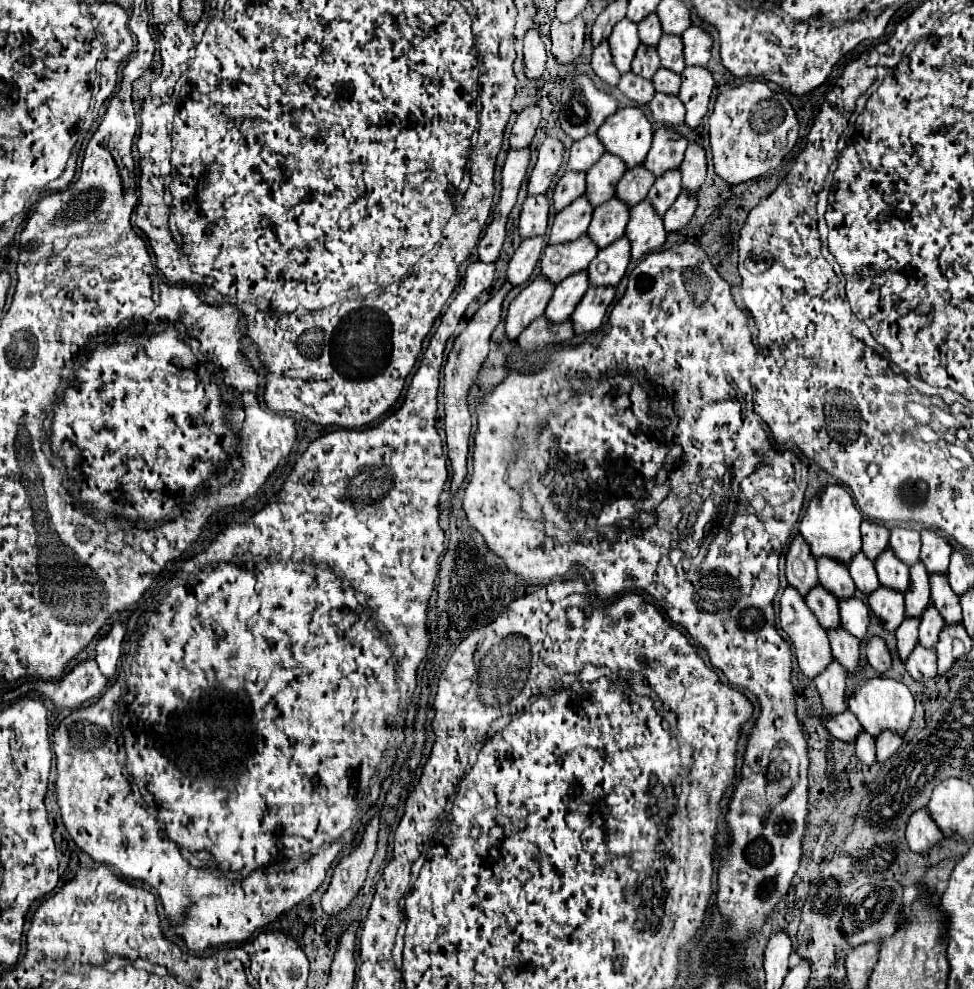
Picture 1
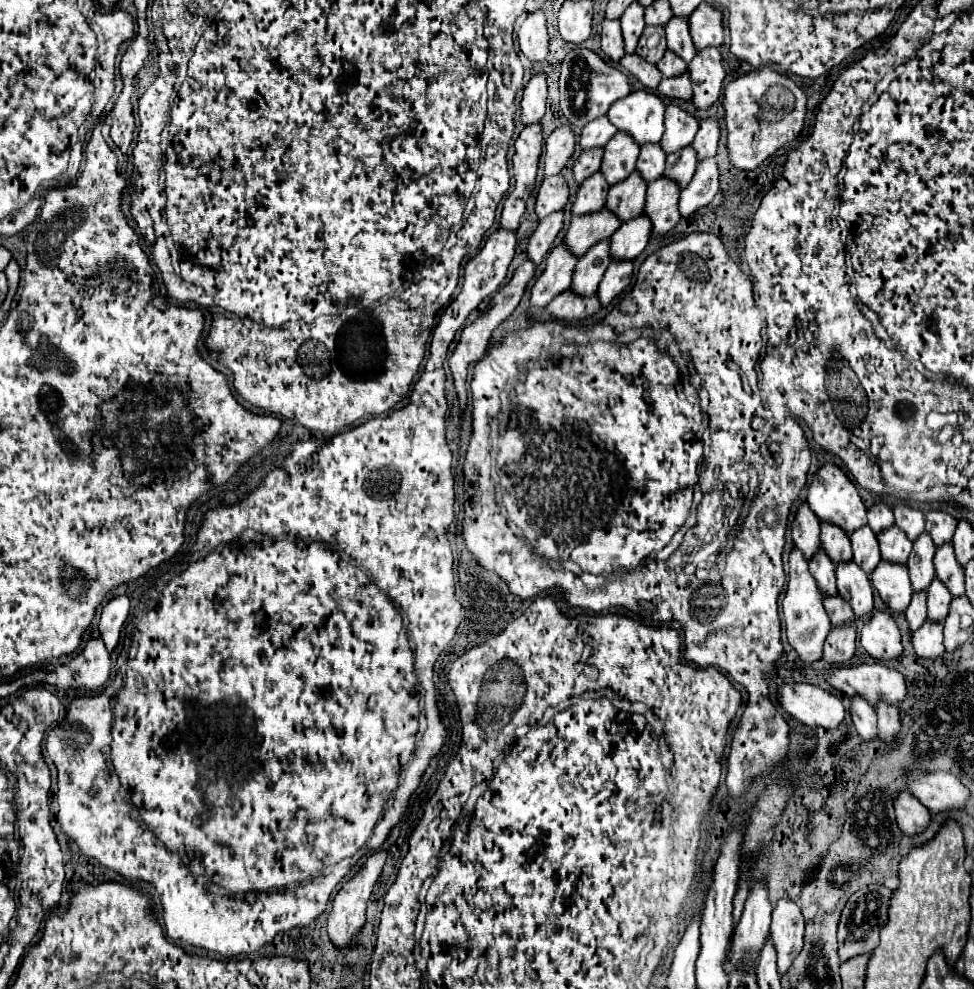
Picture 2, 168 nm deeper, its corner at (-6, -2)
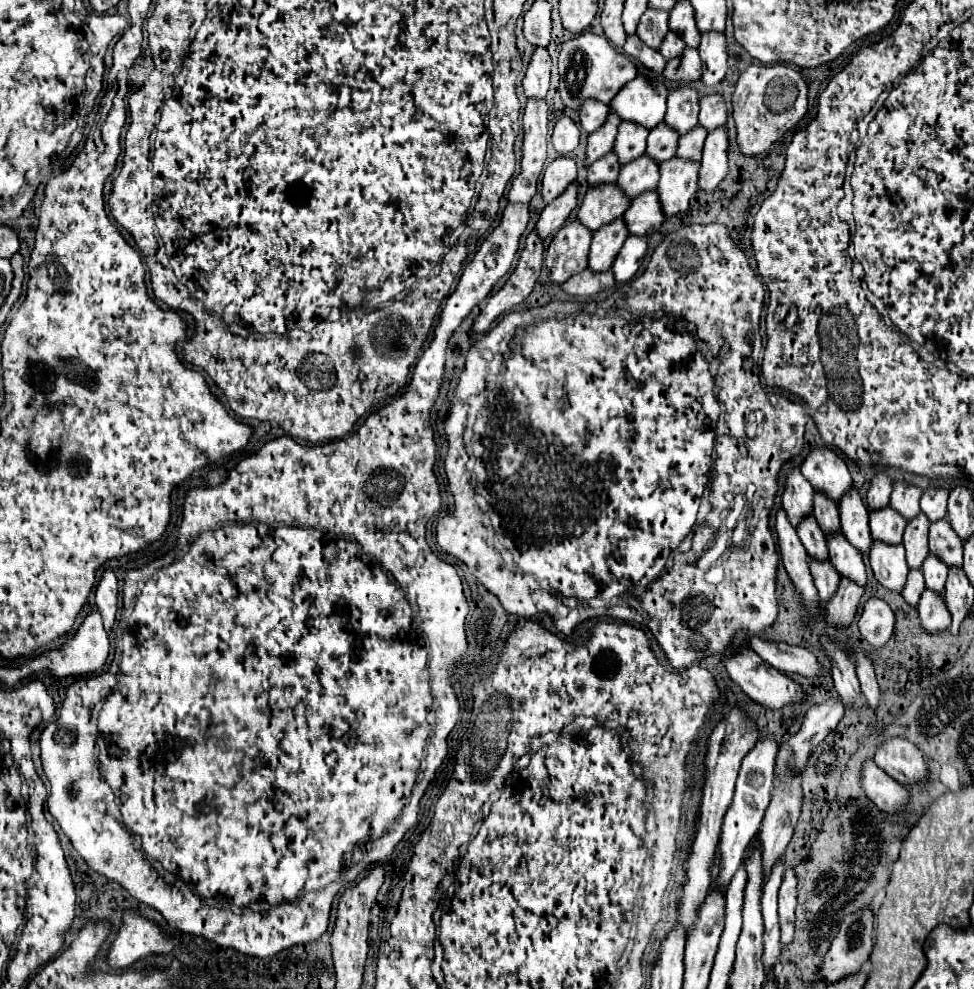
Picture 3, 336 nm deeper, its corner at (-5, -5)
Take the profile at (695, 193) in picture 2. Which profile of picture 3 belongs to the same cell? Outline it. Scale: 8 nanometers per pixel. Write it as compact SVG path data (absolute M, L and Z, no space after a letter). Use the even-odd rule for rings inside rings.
M719 126L707 136L703 146L703 160L699 170L699 190L711 192L727 174L727 148L729 134L727 126Z

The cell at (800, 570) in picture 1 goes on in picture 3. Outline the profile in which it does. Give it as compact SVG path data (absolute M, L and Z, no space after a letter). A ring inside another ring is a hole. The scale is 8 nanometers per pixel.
M791 468L785 476L785 488L781 494L781 504L793 522L797 526L807 514L813 510L813 486L809 486L809 480L799 472L799 468Z

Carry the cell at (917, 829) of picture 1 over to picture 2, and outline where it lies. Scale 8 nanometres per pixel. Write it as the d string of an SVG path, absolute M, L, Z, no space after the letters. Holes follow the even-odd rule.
M900 793L894 801L894 807L896 807L898 827L906 835L922 833L932 821L932 813L918 799L914 799L914 795L910 795L910 793Z

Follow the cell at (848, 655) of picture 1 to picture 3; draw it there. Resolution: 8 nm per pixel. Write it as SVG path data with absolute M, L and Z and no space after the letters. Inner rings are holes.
M809 558L809 570L813 576L813 584L819 592L819 598L823 602L829 602L837 590L837 584L839 584L837 570L833 570L833 566L829 566L829 560L817 562L817 558Z

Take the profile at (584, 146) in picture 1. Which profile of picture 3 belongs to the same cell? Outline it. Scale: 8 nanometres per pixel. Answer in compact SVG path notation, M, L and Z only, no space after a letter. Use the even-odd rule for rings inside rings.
M585 102L585 106L581 106L581 112L579 112L581 126L589 134L599 130L607 120L607 112L609 112L609 106L605 106L603 102Z

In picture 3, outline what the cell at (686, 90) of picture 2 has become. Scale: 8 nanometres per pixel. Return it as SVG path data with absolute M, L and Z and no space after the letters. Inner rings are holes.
M685 48L681 58L673 58L673 62L667 62L663 76L667 80L673 80L673 82L691 84L691 82L701 78L701 70L703 70L703 66L701 66L699 52Z

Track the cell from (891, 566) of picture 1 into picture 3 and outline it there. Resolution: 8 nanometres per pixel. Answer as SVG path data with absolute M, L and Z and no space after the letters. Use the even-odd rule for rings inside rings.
M887 506L885 510L871 510L869 524L873 538L889 544L901 544L903 530L907 526L905 518L901 518L901 514L897 514L897 510L893 510L891 506Z

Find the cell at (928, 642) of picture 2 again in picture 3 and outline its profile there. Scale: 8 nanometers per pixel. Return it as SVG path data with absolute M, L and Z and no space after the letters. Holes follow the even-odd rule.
M925 588L925 594L921 594L921 602L917 604L919 618L925 630L937 632L945 630L951 624L951 614L949 608L945 606L943 594L933 594L933 590Z

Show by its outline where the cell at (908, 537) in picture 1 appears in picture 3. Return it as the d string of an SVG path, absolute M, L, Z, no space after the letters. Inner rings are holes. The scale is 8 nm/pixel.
M897 480L893 484L893 494L891 494L891 506L901 512L907 520L917 516L921 512L919 508L919 498L921 498L921 488L907 484L903 480Z

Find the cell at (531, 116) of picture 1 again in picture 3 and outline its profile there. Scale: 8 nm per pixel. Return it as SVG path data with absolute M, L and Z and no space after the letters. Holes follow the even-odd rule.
M537 46L533 56L531 56L527 74L523 78L523 88L525 88L527 98L545 98L547 96L549 70L551 70L549 50L543 46Z

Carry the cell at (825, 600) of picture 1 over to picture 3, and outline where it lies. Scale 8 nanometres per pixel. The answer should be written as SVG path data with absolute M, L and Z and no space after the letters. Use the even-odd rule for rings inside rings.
M809 514L809 518L801 520L801 524L797 526L797 534L809 556L819 558L819 560L829 558L825 534L821 534L821 526L817 526L817 520L813 518L813 514Z

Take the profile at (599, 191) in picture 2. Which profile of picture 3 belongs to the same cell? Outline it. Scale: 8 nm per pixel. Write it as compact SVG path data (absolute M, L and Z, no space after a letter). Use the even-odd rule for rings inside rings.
M613 150L605 154L605 158L599 158L589 166L589 184L599 184L599 182L615 182L619 174L621 164L617 164L617 154Z

